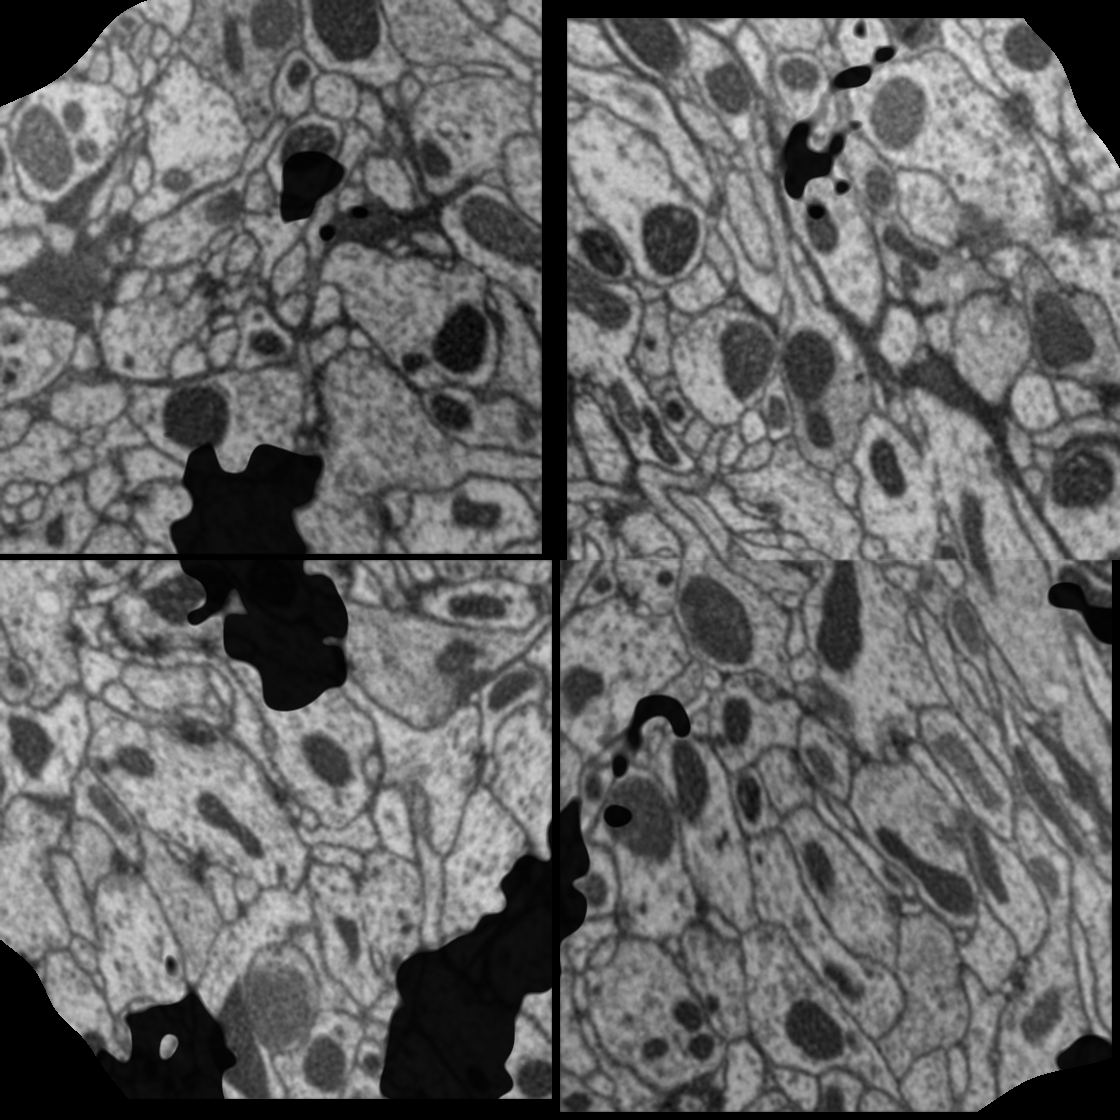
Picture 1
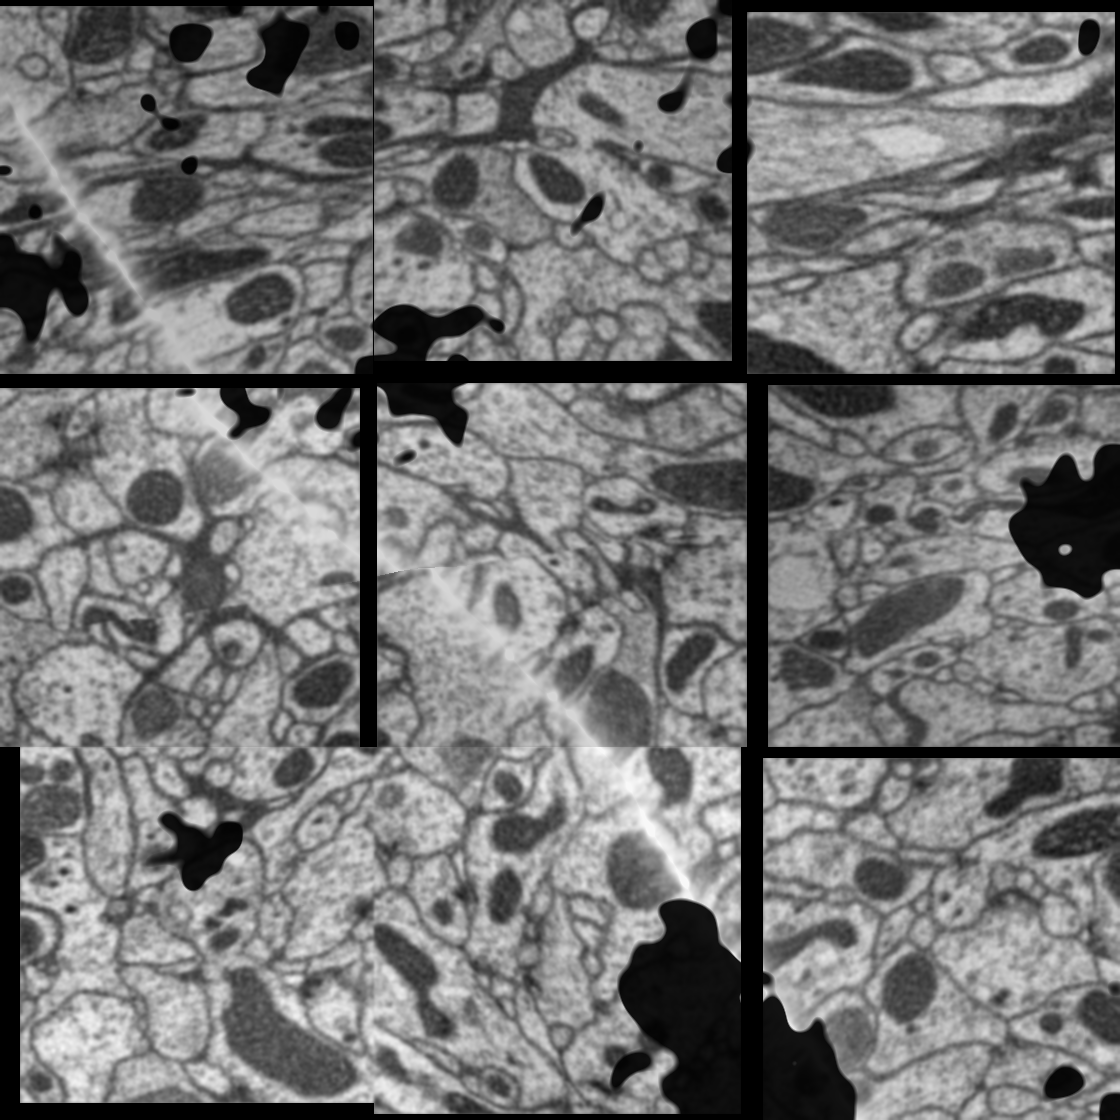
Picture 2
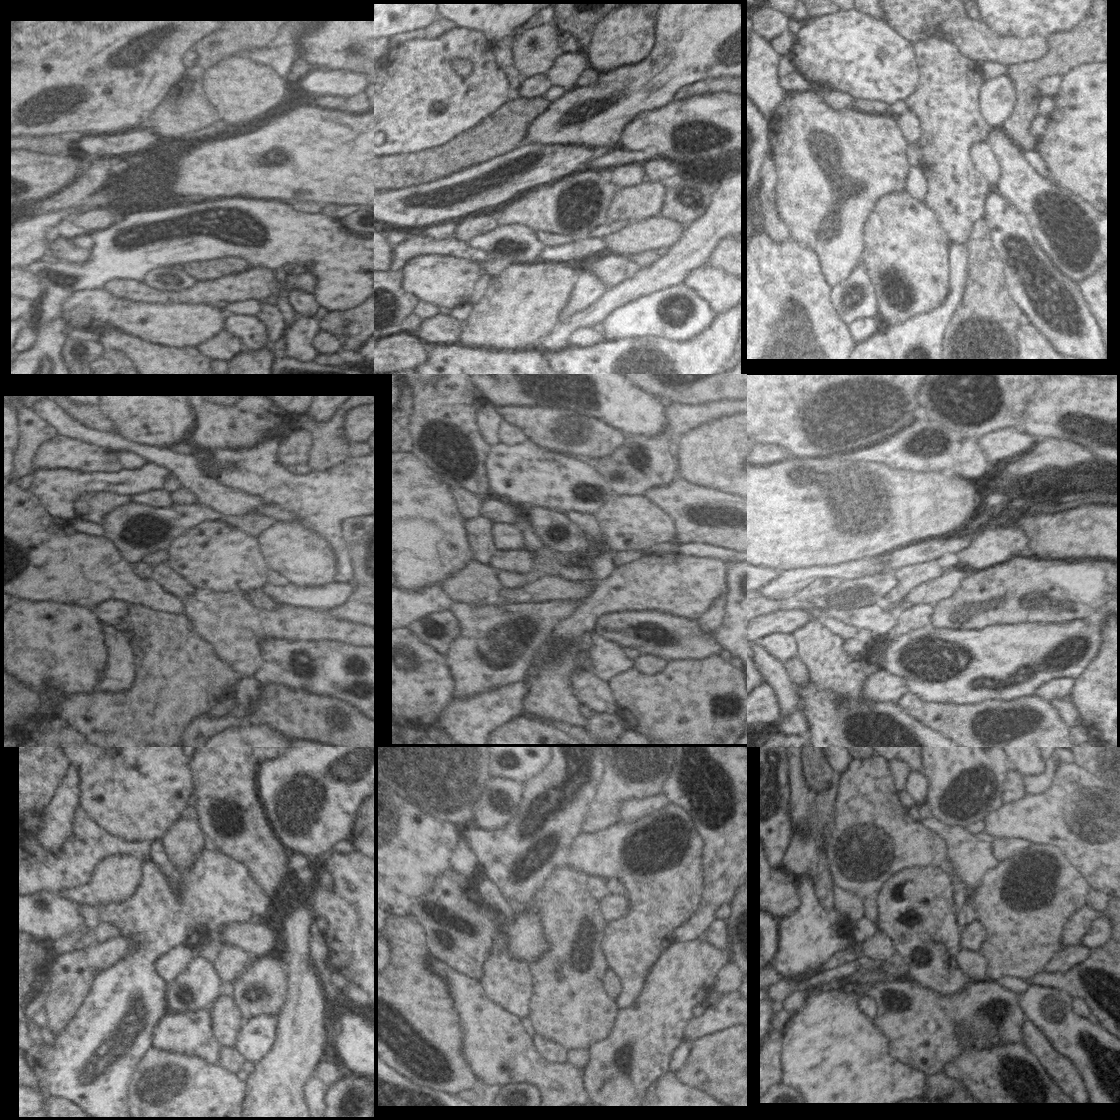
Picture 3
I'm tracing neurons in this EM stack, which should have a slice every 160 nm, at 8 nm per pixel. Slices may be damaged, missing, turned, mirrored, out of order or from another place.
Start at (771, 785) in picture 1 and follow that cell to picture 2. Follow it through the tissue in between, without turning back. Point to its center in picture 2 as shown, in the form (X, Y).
(955, 488)

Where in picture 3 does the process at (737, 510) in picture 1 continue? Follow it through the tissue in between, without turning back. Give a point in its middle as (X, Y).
(299, 337)

